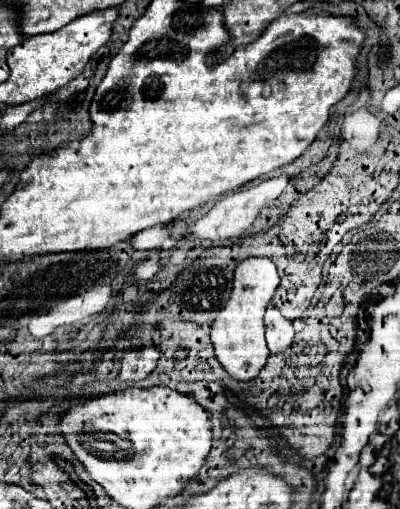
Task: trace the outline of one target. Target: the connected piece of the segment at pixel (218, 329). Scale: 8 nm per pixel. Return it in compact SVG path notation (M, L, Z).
M249 257L241 261L235 269L231 297L223 307L223 311L217 313L217 319L211 325L211 341L215 345L215 357L223 365L223 369L237 381L255 379L267 363L269 349L265 343L263 313L277 285L279 285L279 273L271 259Z

